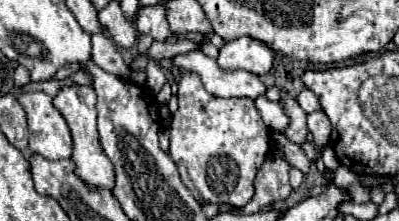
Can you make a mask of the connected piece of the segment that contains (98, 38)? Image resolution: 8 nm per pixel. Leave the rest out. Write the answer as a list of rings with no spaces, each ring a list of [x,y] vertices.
[[[101,31],[97,35],[91,35],[91,39],[93,39],[93,63],[107,73],[113,73],[121,79],[129,79],[131,69],[125,65],[117,45]]]

